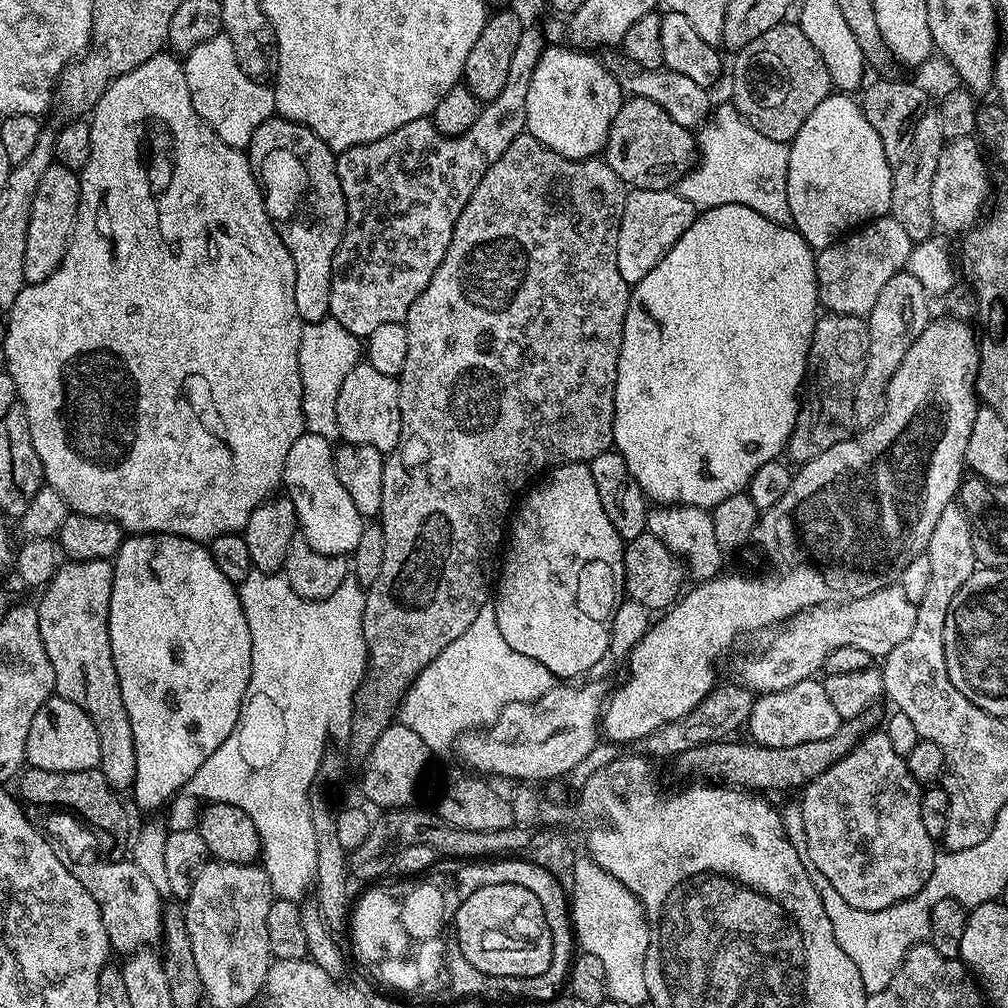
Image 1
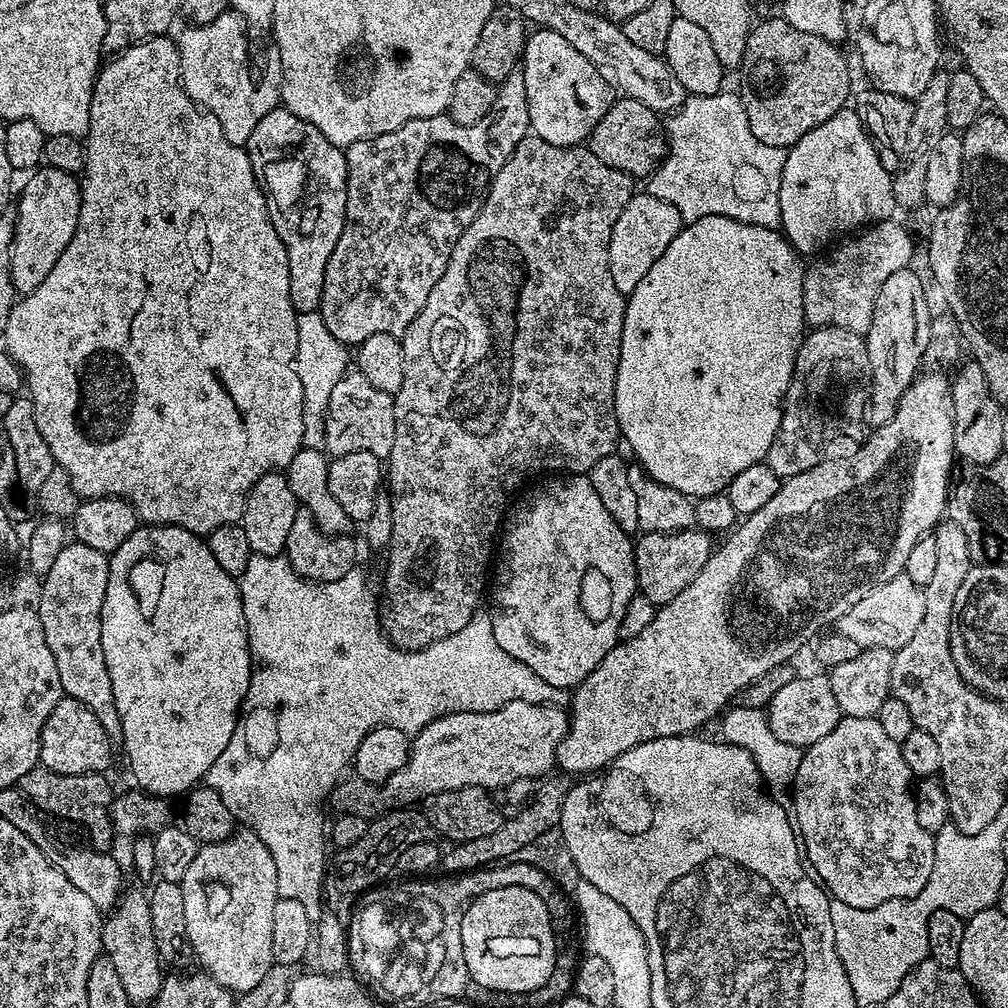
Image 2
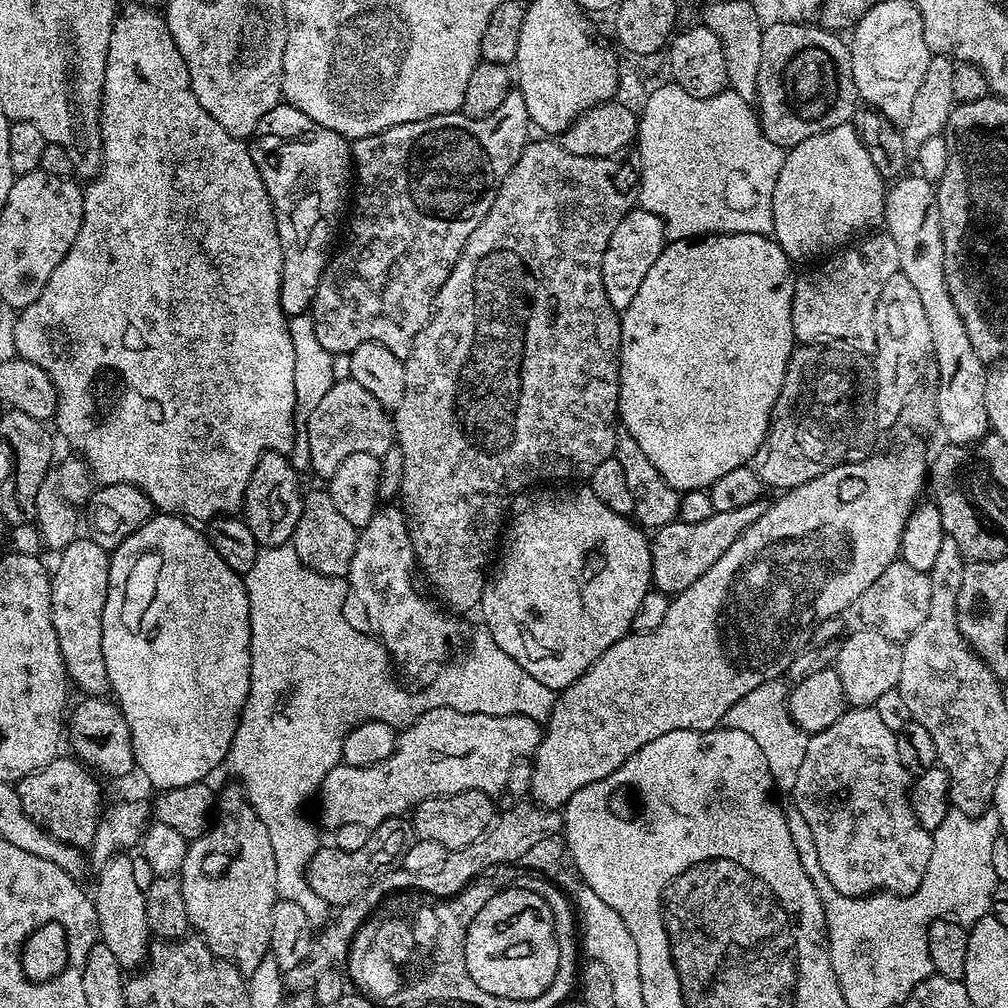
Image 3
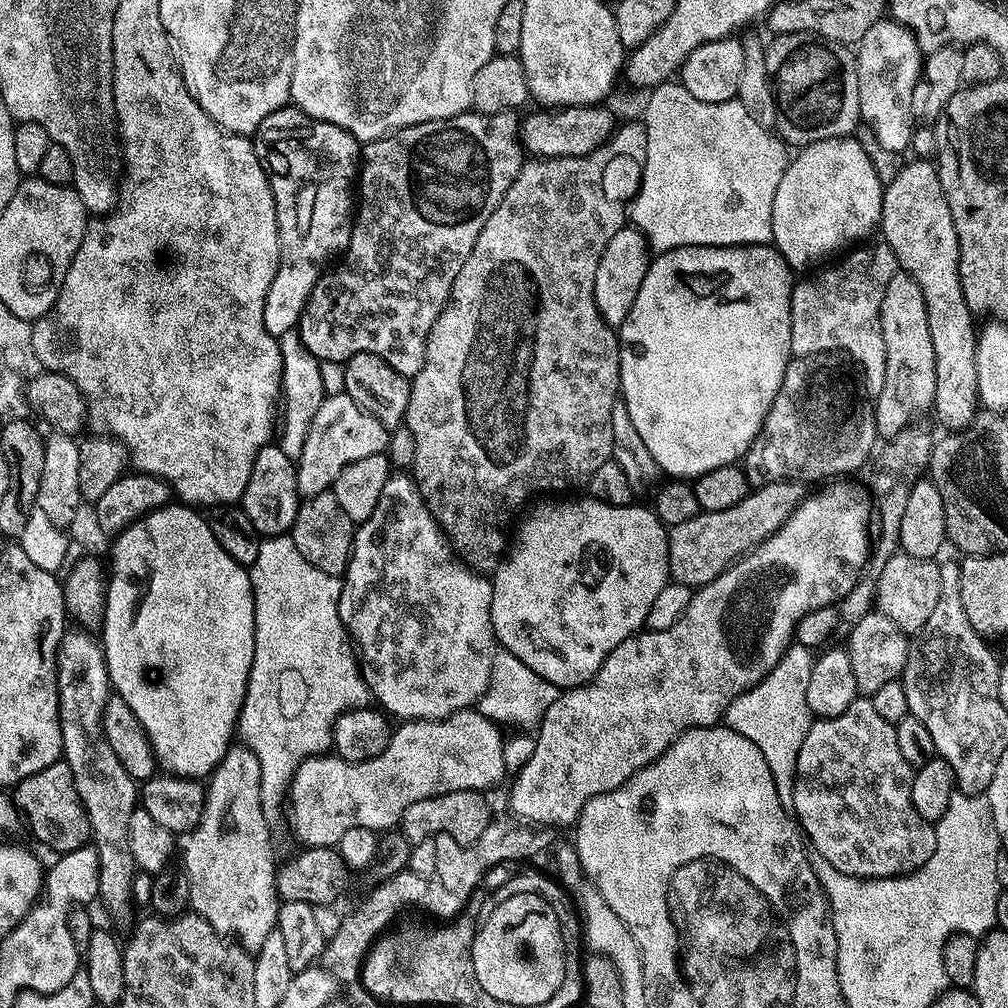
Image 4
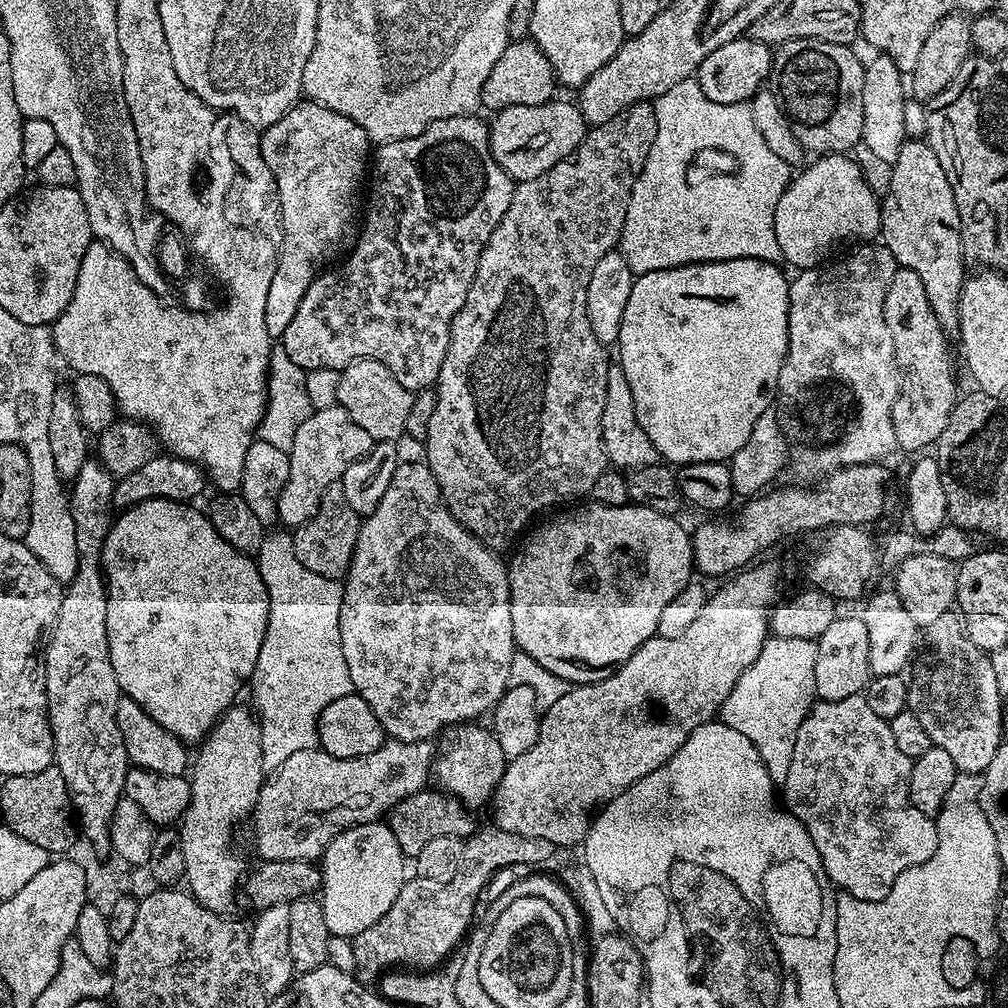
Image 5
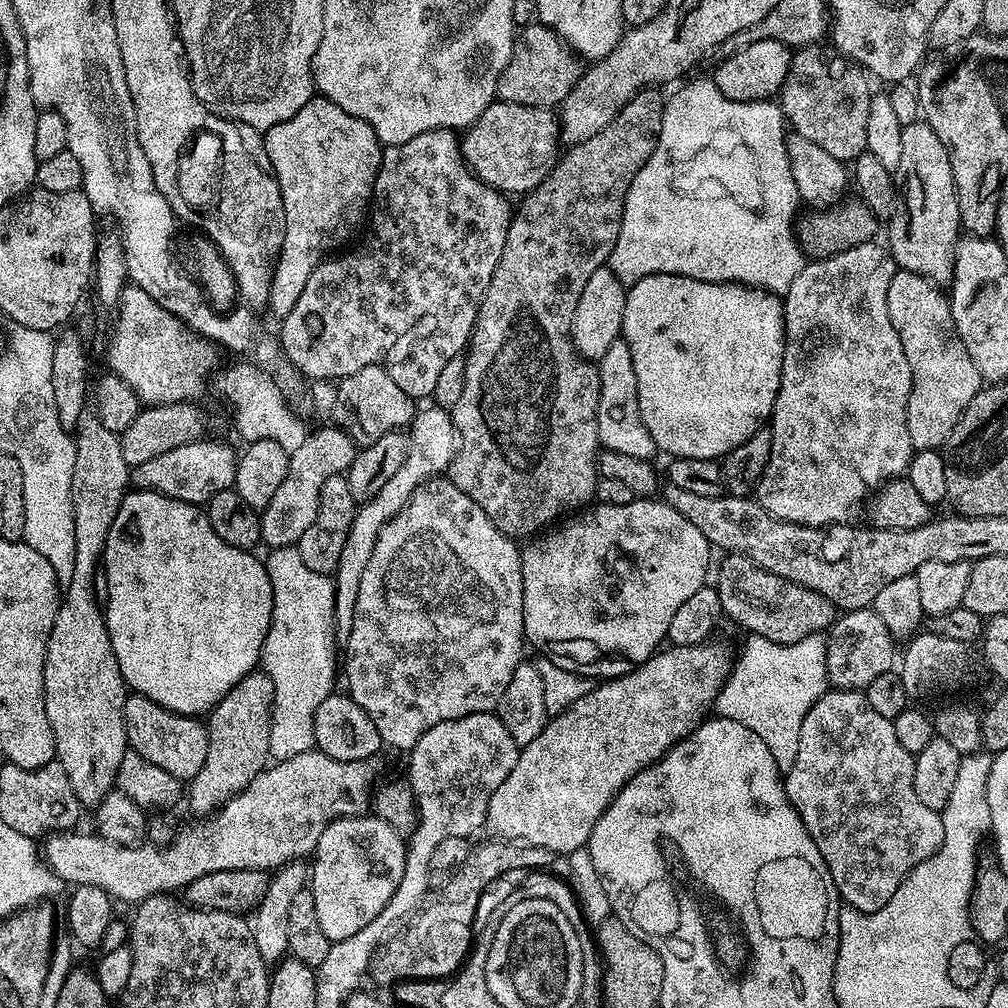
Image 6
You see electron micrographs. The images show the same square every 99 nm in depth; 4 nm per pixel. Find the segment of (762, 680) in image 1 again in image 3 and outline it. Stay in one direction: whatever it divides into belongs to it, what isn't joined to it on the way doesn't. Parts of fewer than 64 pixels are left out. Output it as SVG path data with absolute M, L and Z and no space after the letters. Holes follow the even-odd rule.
M898 558L861 594L859 608L861 625L876 629L886 638L903 642L922 626L930 610L930 578L927 572L914 570L914 566L906 566L906 562Z

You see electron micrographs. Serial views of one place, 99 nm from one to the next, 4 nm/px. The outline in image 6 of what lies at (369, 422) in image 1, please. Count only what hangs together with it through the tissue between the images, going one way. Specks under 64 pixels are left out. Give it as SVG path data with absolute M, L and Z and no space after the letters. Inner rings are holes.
M329 426L307 433L302 446L289 455L286 478L282 478L282 486L278 486L274 498L270 498L270 506L260 512L260 539L265 545L268 543L269 549L299 545L302 534L310 530L318 514L318 498L322 494L326 478L347 473L357 451L354 441L338 427Z

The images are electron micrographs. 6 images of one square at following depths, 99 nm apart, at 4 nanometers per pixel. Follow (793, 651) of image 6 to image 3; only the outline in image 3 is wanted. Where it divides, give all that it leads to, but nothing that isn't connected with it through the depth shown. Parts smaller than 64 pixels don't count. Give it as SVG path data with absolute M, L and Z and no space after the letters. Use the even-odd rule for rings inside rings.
M771 680L758 686L744 698L738 698L730 710L726 710L723 727L742 730L750 735L762 749L766 757L766 766L770 768L772 782L777 793L791 794L794 782L798 782L798 770L802 767L802 758L806 755L809 733L804 732L792 721L788 713L788 694L790 688L780 680Z

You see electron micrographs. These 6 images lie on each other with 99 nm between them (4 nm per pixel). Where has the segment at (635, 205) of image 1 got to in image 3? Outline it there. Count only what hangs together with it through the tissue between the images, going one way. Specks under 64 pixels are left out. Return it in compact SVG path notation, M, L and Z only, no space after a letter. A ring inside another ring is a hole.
M639 206L633 207L614 226L614 234L610 234L610 242L606 246L606 254L602 258L602 282L606 286L606 298L612 305L623 310L634 302L634 294L638 294L638 286L642 286L642 278L658 262L658 254L662 254L666 243L664 223L654 214Z

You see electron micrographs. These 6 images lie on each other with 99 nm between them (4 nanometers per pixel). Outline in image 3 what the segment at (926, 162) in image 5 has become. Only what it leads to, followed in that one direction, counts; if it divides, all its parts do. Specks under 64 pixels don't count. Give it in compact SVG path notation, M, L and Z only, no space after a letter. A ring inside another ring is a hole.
M919 174L905 175L897 179L887 189L884 198L883 227L894 243L898 245L900 271L910 278L922 307L926 313L926 322L932 335L932 351L934 364L940 367L938 372L938 422L939 431L944 432L944 440L950 444L976 444L982 437L989 435L988 415L986 414L986 378L988 368L982 358L978 358L970 337L966 334L966 325L954 307L954 298L950 298L950 290L946 286L946 270L944 269L944 251L942 250L942 218L938 214L938 198L933 181Z

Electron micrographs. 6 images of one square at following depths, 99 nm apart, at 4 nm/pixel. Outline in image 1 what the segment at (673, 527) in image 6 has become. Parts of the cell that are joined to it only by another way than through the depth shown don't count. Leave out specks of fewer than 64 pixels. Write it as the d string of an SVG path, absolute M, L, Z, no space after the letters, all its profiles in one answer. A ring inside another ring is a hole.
M587 463L556 465L536 483L528 497L526 494L519 501L506 532L509 548L500 572L500 585L494 588L496 621L502 638L513 650L534 658L534 662L542 662L554 678L572 682L580 678L575 676L590 671L603 656L609 655L613 611L624 594L625 543L602 507Z

